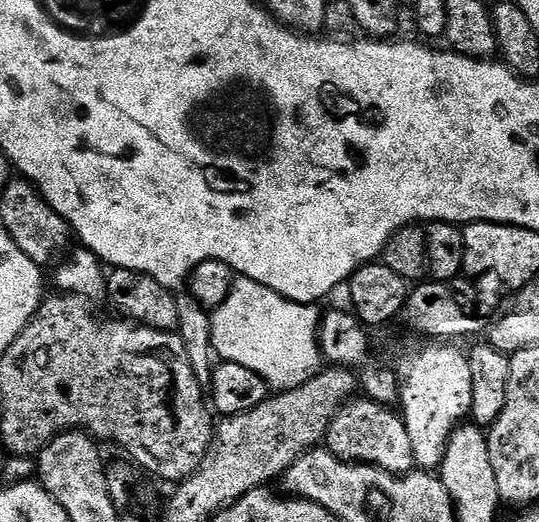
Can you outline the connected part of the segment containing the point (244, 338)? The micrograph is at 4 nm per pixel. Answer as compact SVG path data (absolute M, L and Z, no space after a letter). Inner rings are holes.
M241 277L233 284L233 292L212 312L209 320L209 337L211 346L224 362L243 365L243 369L251 369L270 388L277 391L290 391L303 385L316 375L323 367L323 356L319 342L319 328L323 318L322 312L308 303L296 303L284 299L279 293L259 285L259 281Z

